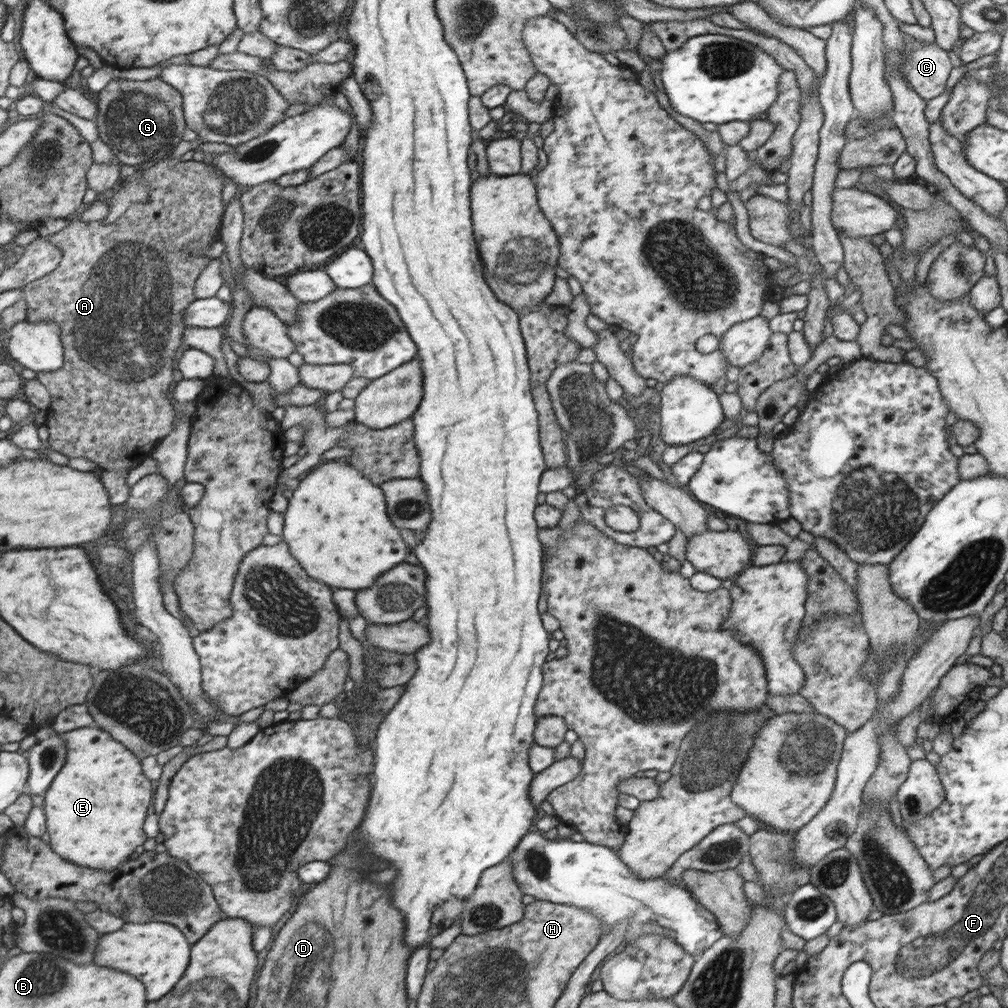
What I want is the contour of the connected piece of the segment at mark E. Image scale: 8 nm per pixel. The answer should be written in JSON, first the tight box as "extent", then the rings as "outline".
{"extent":[44,726,155,870],"outline":[[[99,726],[79,728],[60,733],[60,736],[66,742],[67,760],[44,795],[46,826],[48,834],[51,834],[50,840],[53,840],[50,845],[57,854],[77,866],[115,870],[130,861],[131,854],[147,842],[148,834],[143,830],[143,824],[155,796],[153,780],[146,775],[141,759]]]}

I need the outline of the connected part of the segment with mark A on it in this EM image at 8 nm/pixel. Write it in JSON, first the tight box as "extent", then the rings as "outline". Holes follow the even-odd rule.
{"extent":[24,156,226,472],"outline":[[[170,156],[141,174],[150,186],[148,199],[131,205],[118,221],[111,224],[84,221],[82,212],[71,216],[69,226],[49,237],[49,241],[64,252],[60,265],[24,287],[29,321],[36,323],[49,319],[62,326],[63,368],[37,374],[46,392],[52,396],[46,424],[50,448],[68,458],[87,458],[104,469],[128,469],[129,472],[143,459],[153,456],[157,446],[176,429],[177,422],[173,424],[175,410],[171,408],[173,400],[167,398],[175,384],[175,352],[183,344],[186,310],[198,299],[198,278],[212,261],[198,252],[217,241],[226,212],[226,206],[223,206],[224,180],[217,167],[195,160],[183,162],[181,158]],[[199,210],[205,210],[207,224],[195,226]],[[197,239],[201,245],[188,251],[187,247]],[[91,404],[97,404],[101,410],[91,414]]]}

